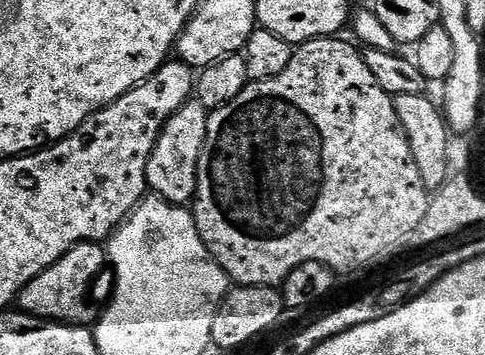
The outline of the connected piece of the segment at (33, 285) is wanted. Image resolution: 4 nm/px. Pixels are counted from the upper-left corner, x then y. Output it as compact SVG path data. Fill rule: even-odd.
M81 243L76 245L56 265L52 265L40 277L36 277L19 293L16 303L25 314L36 319L71 325L90 325L95 322L96 311L90 304L90 286L94 278L108 263L108 251L102 243Z

